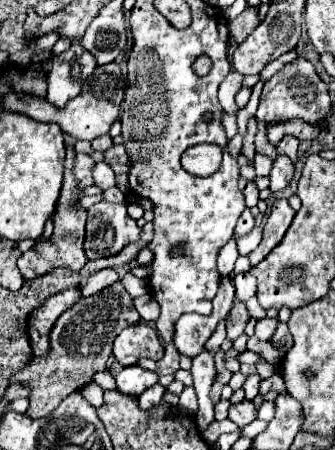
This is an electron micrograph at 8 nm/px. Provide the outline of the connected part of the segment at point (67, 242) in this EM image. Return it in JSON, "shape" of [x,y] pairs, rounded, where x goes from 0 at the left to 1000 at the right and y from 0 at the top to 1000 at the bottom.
{"shape":[[[200,316],[194,400],[188,400],[188,422],[182,422],[176,458],[170,458],[170,471],[164,471],[164,480],[158,480],[164,511],[158,511],[152,533],[146,533],[146,538],[104,542],[93,556],[81,556],[81,560],[51,578],[51,591],[57,591],[57,600],[63,600],[63,609],[69,609],[75,622],[128,613],[128,609],[152,604],[158,596],[206,596],[206,600],[218,600],[218,604],[236,604],[236,600],[260,587],[260,573],[254,573],[254,560],[248,560],[248,529],[254,529],[260,471],[224,458],[224,449],[230,449],[236,440],[248,440],[248,418],[236,418],[230,396],[218,391],[224,342],[230,342],[230,338],[224,338],[224,320],[218,320],[218,316]]]}

